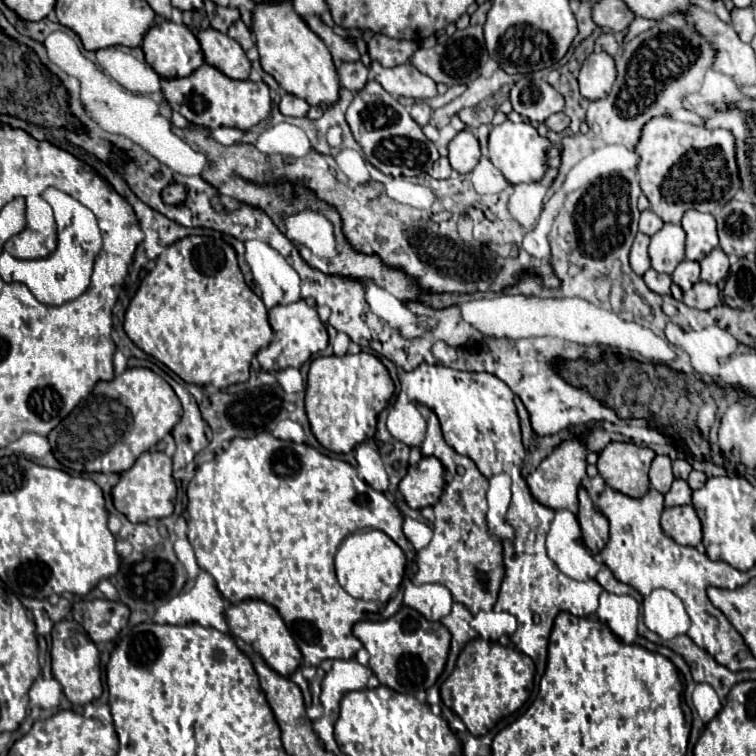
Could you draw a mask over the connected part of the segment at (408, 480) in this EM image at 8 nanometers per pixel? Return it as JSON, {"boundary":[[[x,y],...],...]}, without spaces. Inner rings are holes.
{"boundary":[[[421,458],[419,464],[411,466],[405,478],[399,482],[399,492],[413,510],[435,506],[443,492],[443,464],[435,458]]]}

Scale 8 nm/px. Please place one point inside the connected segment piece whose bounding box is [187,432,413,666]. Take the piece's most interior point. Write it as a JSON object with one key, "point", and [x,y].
{"point":[266,516]}

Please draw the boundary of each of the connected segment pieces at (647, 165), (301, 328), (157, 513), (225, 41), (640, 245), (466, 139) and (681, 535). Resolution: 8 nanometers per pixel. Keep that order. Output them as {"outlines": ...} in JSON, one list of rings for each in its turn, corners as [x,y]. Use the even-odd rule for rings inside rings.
{"outlines":[[[[661,116],[645,124],[635,150],[641,156],[637,166],[641,190],[651,202],[651,210],[663,222],[681,224],[683,214],[691,208],[713,214],[741,190],[739,168],[735,162],[735,136],[729,130],[709,130],[705,126],[685,124]]],[[[305,300],[271,308],[269,310],[269,324],[271,324],[273,334],[275,334],[273,342],[267,348],[261,348],[257,352],[257,360],[259,360],[261,368],[267,372],[283,370],[289,366],[301,368],[301,364],[305,364],[313,354],[327,348],[329,336],[327,336],[325,324],[319,320],[317,310],[313,306],[309,306]]],[[[149,450],[143,452],[137,462],[121,474],[119,482],[111,490],[115,508],[125,514],[131,522],[145,522],[151,518],[165,518],[173,514],[175,504],[175,482],[171,476],[171,458],[165,452]]],[[[213,28],[201,30],[197,34],[199,44],[205,54],[205,62],[221,70],[227,78],[233,80],[249,80],[251,62],[245,50],[227,34],[221,34]]],[[[639,232],[635,236],[635,242],[633,242],[633,248],[631,248],[631,254],[629,254],[631,268],[639,276],[643,276],[651,268],[651,260],[649,260],[647,248],[649,248],[649,236],[645,236],[645,234]]],[[[463,130],[451,140],[449,162],[451,162],[451,168],[457,170],[459,174],[471,172],[477,166],[479,158],[481,158],[479,142],[477,142],[477,138],[473,136],[471,130]]],[[[693,506],[665,508],[661,516],[663,532],[683,546],[697,546],[701,542],[701,522]]]]}

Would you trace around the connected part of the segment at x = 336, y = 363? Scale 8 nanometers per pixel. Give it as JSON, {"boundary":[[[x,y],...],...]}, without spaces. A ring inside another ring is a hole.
{"boundary":[[[367,352],[315,358],[307,372],[305,412],[311,432],[331,452],[351,452],[359,442],[375,436],[377,416],[393,396],[393,380],[383,362]]]}

